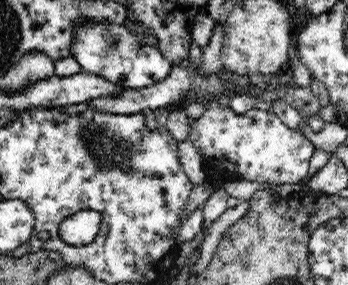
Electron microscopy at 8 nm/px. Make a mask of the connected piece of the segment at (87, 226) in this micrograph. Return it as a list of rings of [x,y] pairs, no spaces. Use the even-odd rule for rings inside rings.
[[[85,209],[67,217],[61,224],[62,241],[71,246],[85,246],[96,242],[101,235],[102,214],[96,210]]]

